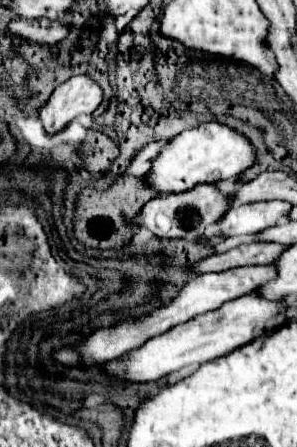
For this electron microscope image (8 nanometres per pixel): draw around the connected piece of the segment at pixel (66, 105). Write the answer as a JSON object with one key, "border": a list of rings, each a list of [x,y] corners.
{"border":[[[75,75],[59,85],[39,117],[47,133],[61,131],[77,115],[93,113],[103,101],[103,89],[89,75]]]}

